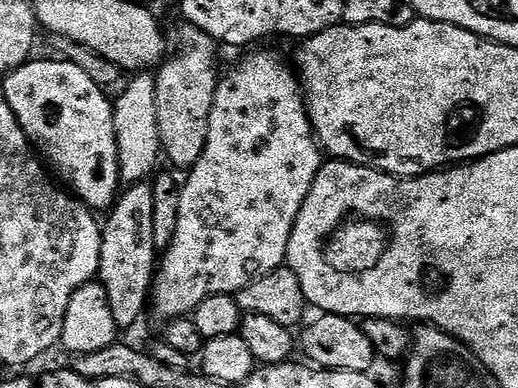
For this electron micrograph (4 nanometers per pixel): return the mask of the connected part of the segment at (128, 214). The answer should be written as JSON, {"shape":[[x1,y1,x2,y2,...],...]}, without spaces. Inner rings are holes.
{"shape":[[141,181,121,190,103,220,100,233,100,270,98,282,106,289,106,301,110,301,110,313,114,313,117,328,132,327,140,319,144,307,149,306,154,272,158,266,158,252,154,241,154,193,151,182]]}

